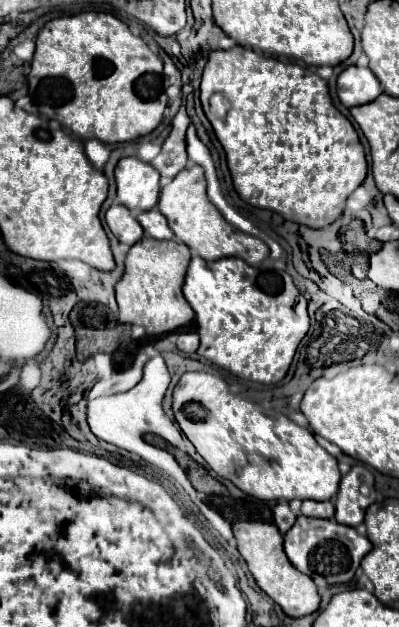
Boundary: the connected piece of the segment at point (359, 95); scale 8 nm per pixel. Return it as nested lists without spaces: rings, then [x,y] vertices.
[[[346,67],[338,75],[338,97],[342,105],[358,107],[374,101],[382,93],[382,87],[368,67]]]

